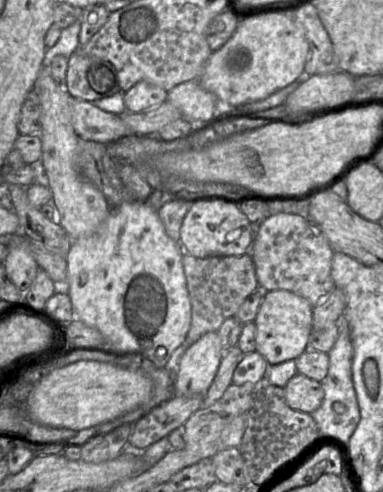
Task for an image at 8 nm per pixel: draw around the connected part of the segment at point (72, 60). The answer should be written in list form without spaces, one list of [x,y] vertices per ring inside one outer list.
[[[81,46],[68,58],[64,89],[71,97],[88,102],[121,91],[115,67],[109,61],[84,54]]]

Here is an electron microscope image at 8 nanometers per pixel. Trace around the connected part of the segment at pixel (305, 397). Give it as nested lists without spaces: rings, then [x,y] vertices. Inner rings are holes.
[[[299,373],[288,381],[284,390],[288,406],[300,412],[311,414],[324,399],[322,383]]]

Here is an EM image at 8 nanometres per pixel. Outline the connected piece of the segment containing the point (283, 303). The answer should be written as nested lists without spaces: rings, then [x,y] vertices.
[[[287,290],[264,292],[262,303],[253,321],[256,325],[256,352],[260,353],[269,365],[296,360],[308,349],[313,308],[307,299]]]

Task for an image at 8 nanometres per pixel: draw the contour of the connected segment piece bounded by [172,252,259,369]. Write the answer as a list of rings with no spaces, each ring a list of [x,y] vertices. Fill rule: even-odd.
[[[185,252],[182,263],[190,296],[192,319],[184,344],[172,355],[173,369],[191,344],[207,332],[217,332],[227,318],[235,316],[245,299],[259,289],[255,266],[249,253],[241,256],[197,258]]]

